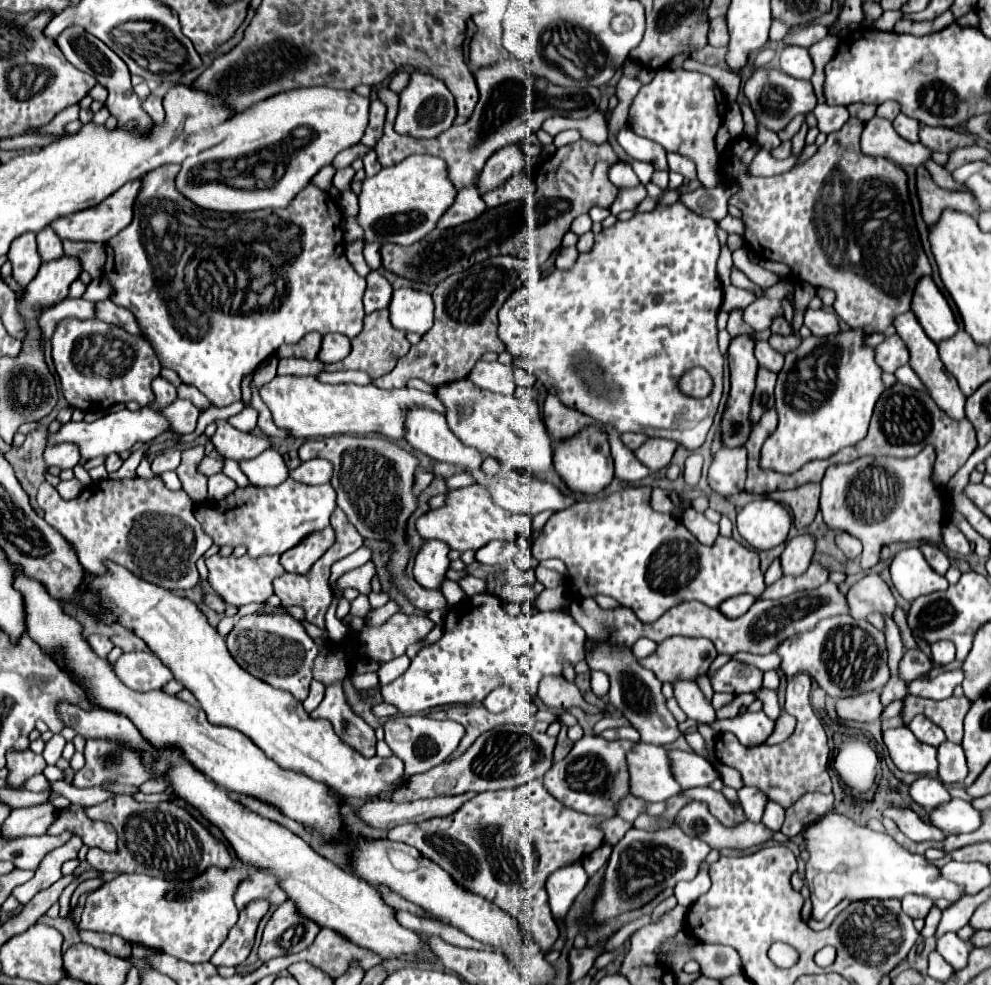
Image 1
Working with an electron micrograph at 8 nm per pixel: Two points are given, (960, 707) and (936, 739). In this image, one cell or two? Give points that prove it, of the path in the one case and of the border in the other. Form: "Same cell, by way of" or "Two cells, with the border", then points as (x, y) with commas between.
Two cells, with the border (907, 725), (914, 715), (924, 714), (932, 723), (942, 728), (947, 740)

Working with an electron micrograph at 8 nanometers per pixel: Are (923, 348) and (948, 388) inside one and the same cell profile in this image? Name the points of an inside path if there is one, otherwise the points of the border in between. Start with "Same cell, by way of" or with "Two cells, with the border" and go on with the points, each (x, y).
Same cell, by way of (930, 370)

